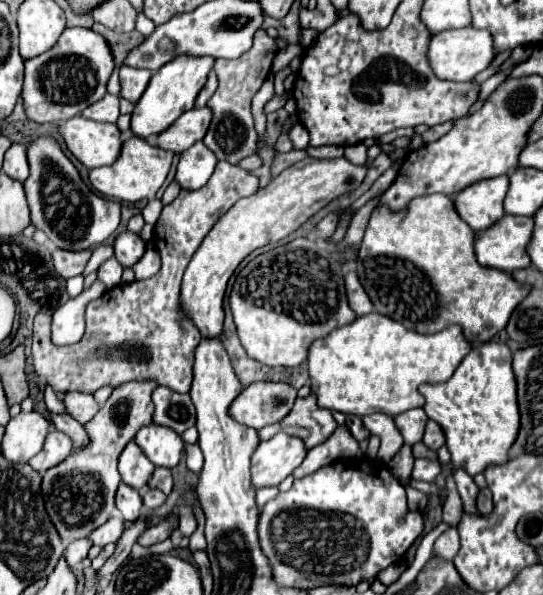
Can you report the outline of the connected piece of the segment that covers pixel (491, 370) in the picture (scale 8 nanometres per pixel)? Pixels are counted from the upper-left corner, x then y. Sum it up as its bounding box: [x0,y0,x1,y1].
[419,342,521,484]

